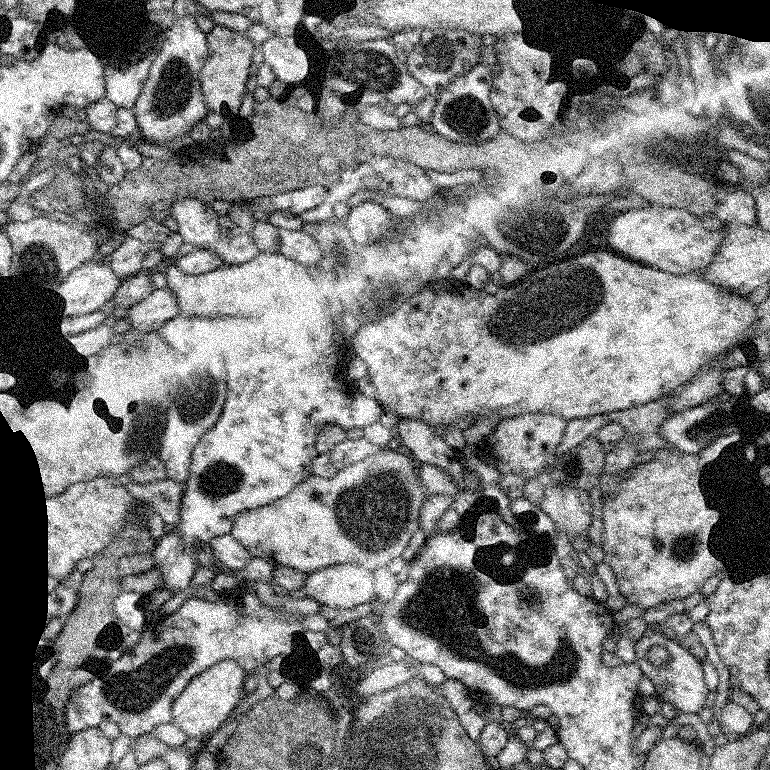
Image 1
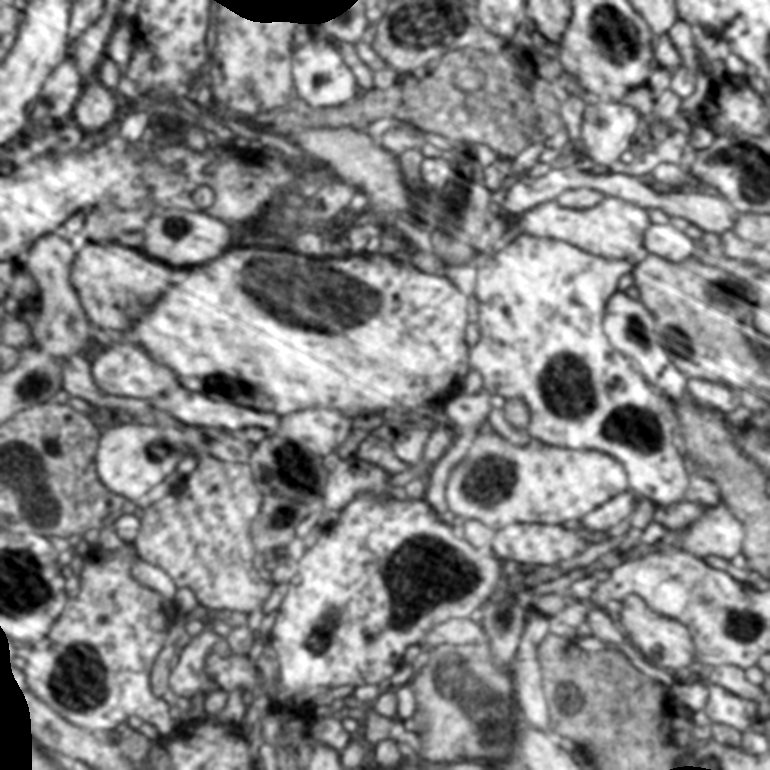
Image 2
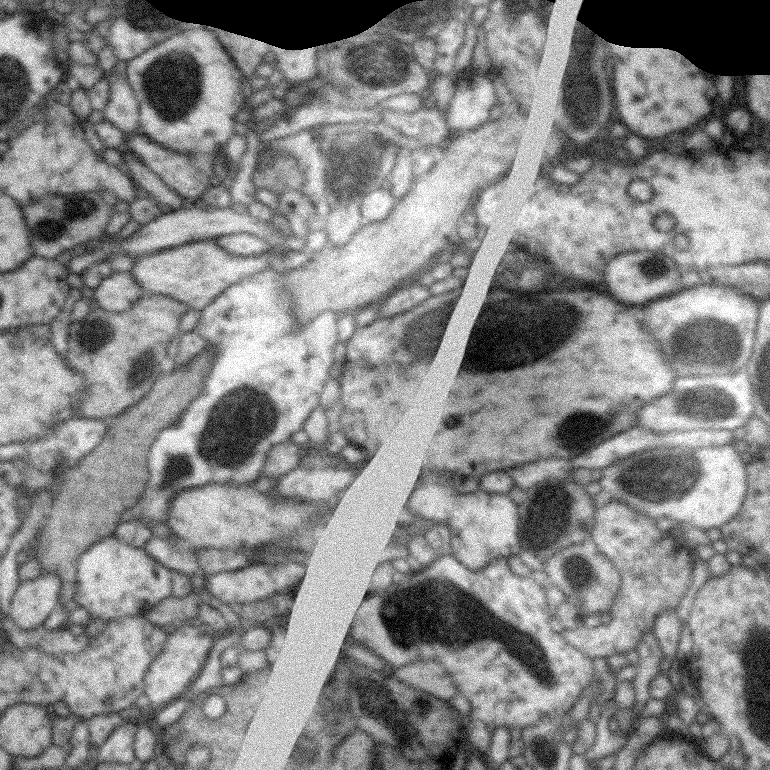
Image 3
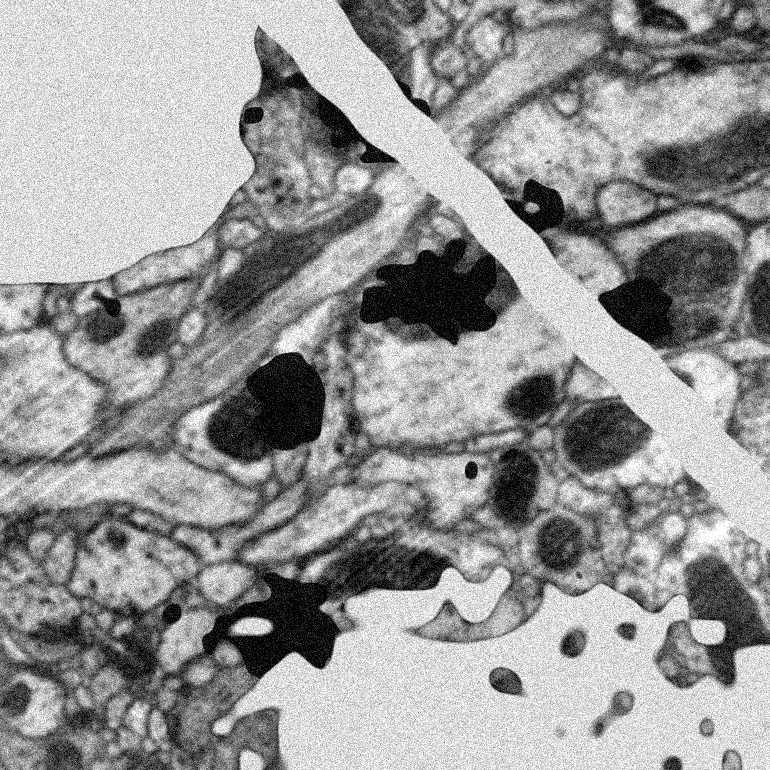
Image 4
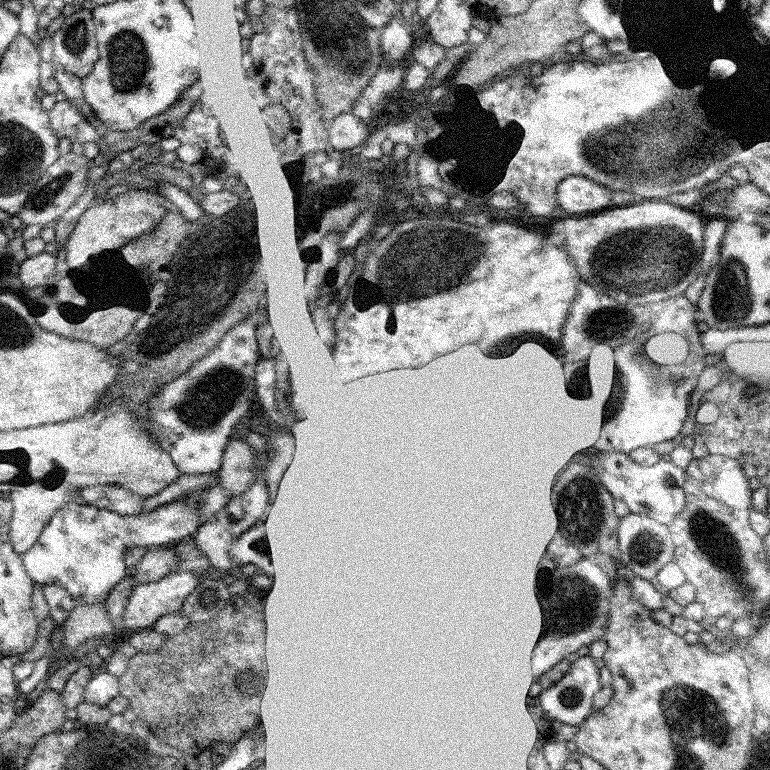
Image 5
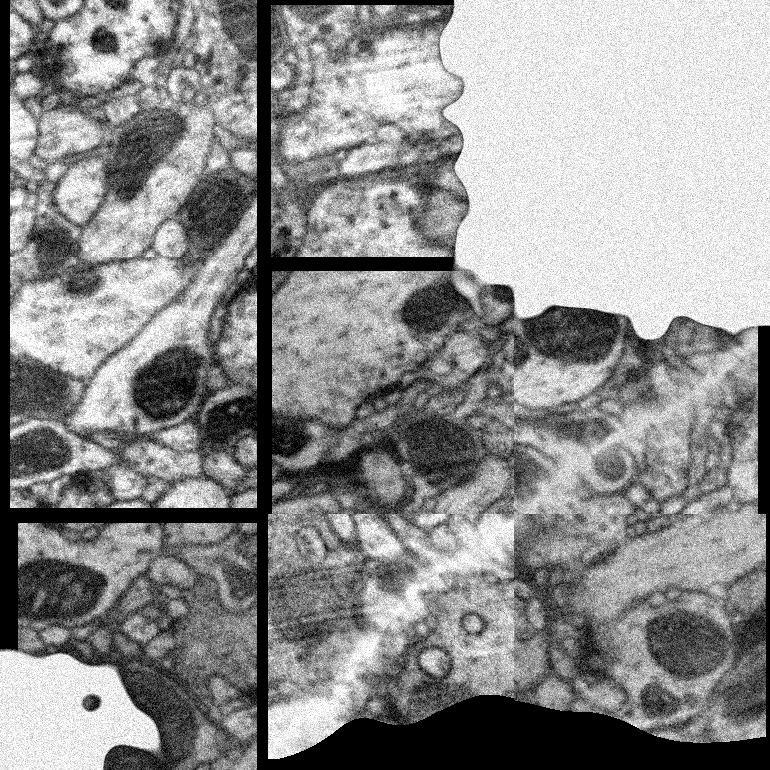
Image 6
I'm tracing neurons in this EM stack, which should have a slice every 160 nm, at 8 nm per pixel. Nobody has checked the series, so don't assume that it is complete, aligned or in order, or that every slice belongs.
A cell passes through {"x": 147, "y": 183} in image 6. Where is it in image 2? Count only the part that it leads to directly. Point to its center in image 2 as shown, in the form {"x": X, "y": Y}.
{"x": 696, "y": 310}

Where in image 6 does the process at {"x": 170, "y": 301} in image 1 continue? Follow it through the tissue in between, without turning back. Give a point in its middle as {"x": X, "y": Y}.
{"x": 18, "y": 228}

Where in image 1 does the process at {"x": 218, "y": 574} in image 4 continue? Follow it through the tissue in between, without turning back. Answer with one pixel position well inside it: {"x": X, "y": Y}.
{"x": 341, "y": 586}

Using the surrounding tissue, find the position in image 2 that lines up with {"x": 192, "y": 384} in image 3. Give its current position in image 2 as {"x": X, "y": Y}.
{"x": 609, "y": 343}

